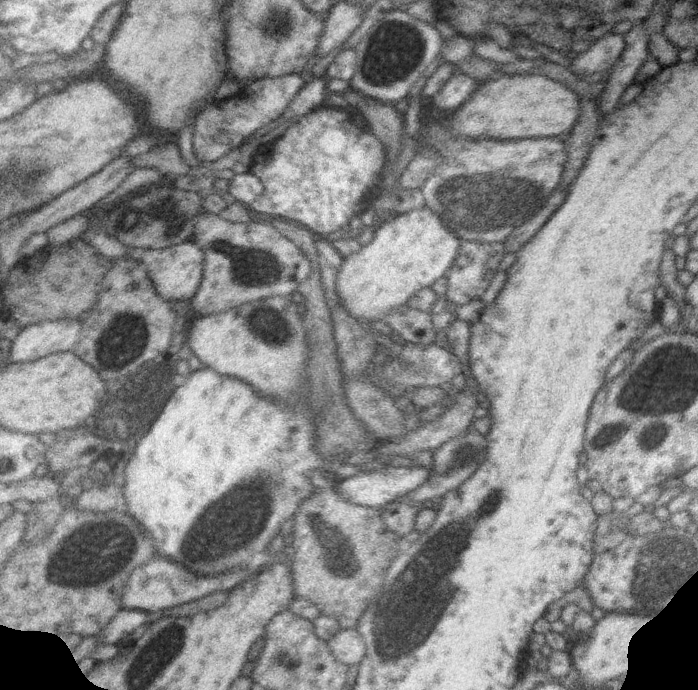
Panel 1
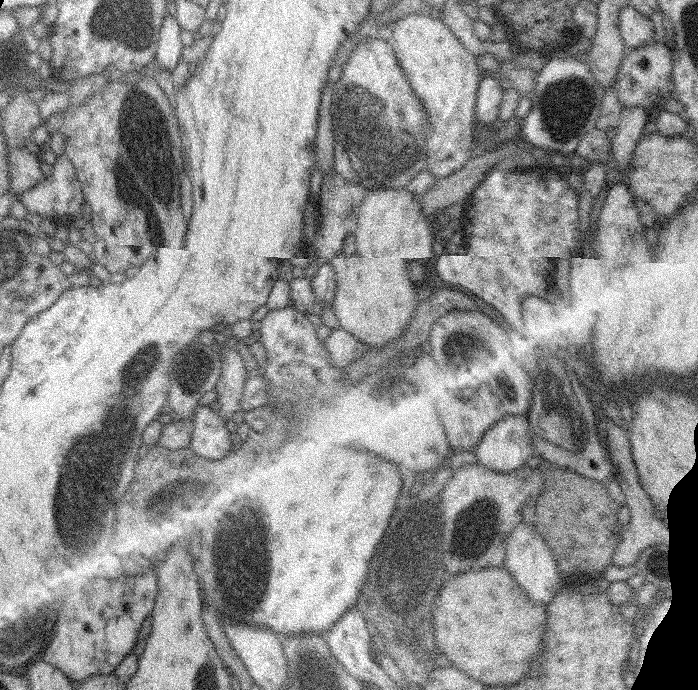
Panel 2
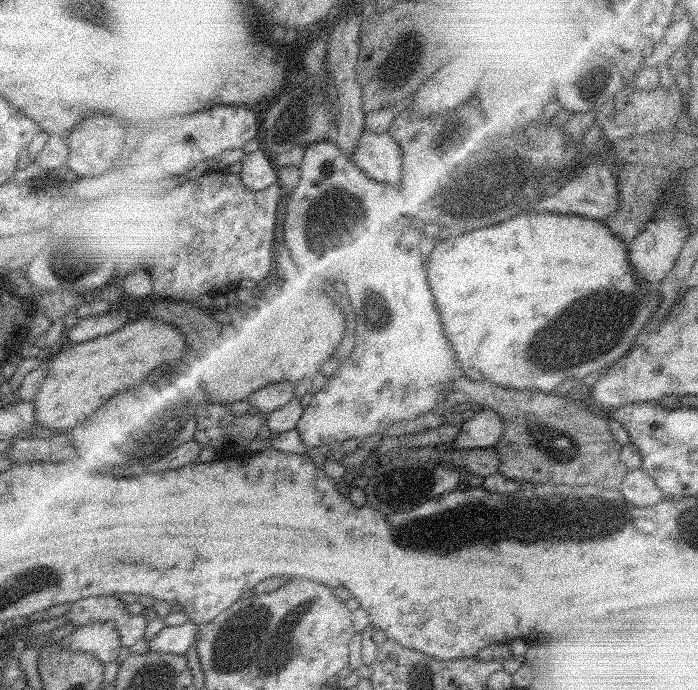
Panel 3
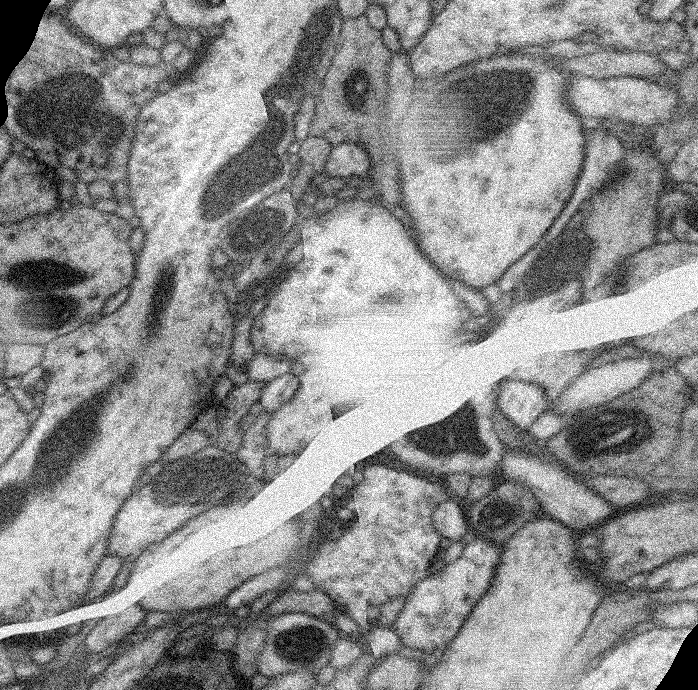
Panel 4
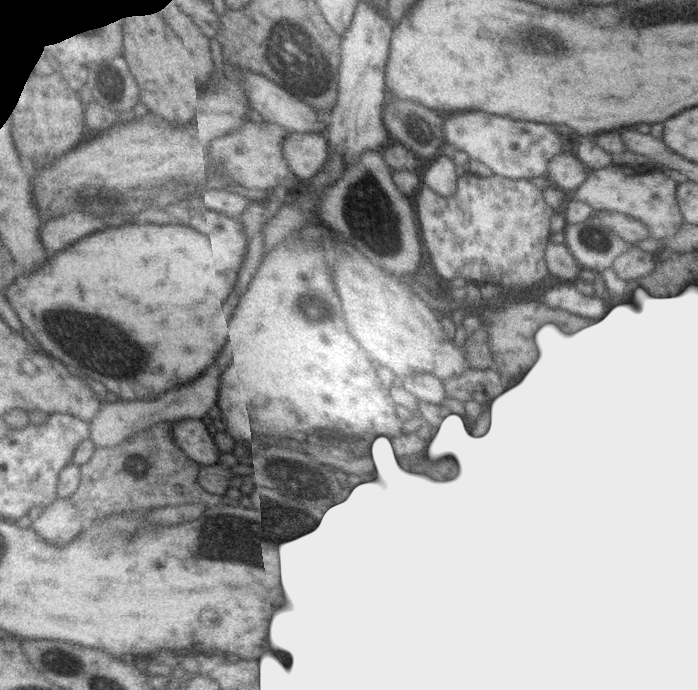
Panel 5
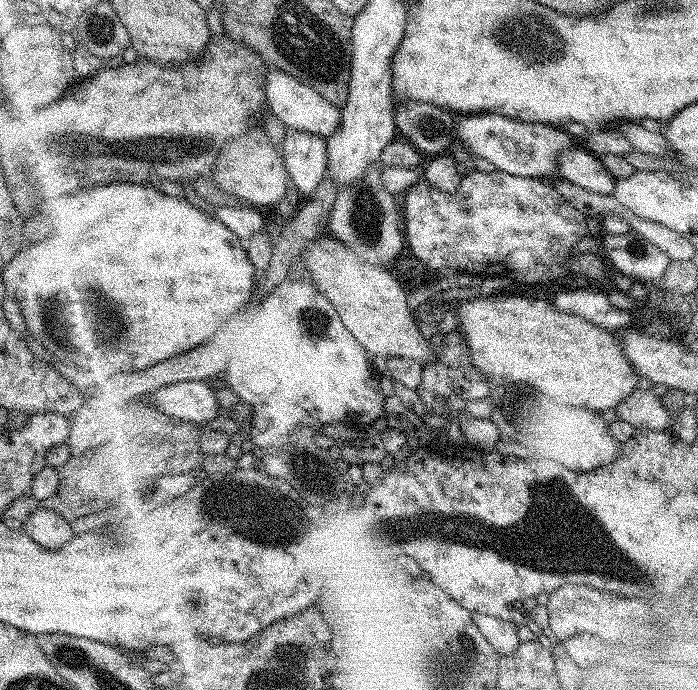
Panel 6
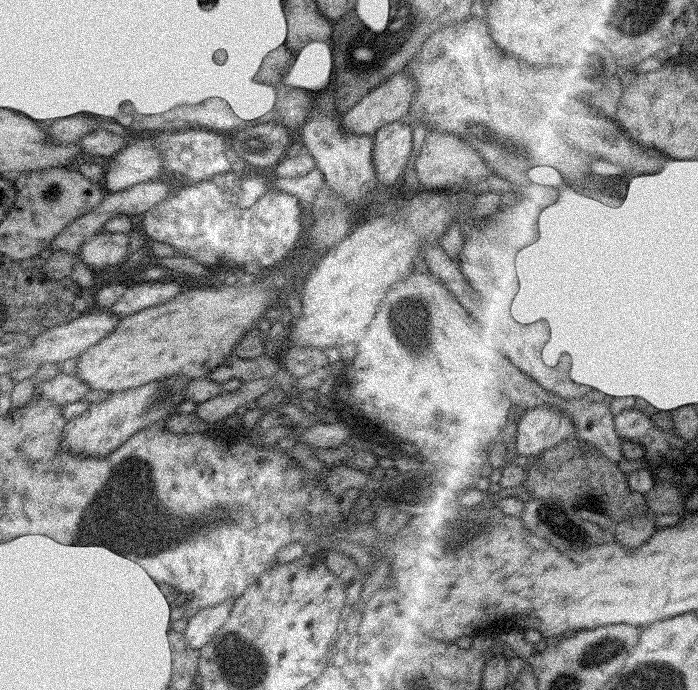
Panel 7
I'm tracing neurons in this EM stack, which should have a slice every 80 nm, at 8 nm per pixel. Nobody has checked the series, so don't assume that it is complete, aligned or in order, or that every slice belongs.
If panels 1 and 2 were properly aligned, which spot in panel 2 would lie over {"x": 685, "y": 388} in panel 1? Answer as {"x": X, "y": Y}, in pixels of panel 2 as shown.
{"x": 129, "y": 131}

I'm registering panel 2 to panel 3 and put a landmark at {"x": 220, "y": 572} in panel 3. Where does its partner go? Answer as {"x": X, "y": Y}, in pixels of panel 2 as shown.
{"x": 210, "y": 143}

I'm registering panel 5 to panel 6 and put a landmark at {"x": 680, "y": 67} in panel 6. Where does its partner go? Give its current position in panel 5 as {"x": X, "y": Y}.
{"x": 687, "y": 70}

